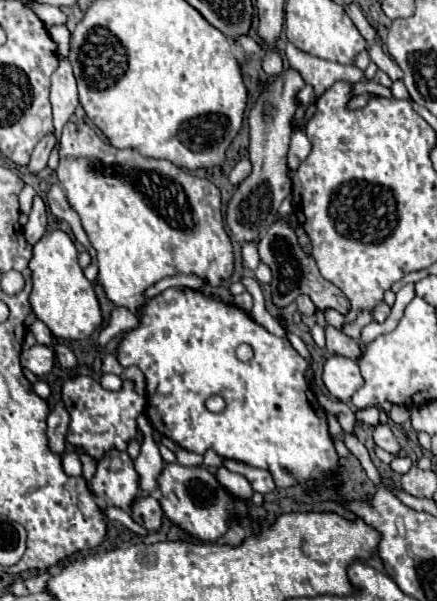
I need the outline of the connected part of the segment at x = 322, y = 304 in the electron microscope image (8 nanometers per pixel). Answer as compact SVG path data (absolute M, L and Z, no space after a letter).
M287 220L283 222L275 222L267 234L259 240L259 254L261 254L261 262L265 262L271 270L273 270L273 282L271 282L271 298L273 304L277 308L285 308L289 306L299 294L309 294L311 300L315 302L315 306L319 310L337 310L339 314L347 314L349 312L349 300L343 296L343 292L327 282L321 274L319 268L313 260L313 256L307 256L299 244L297 244L297 236L295 236L295 228L289 226Z

